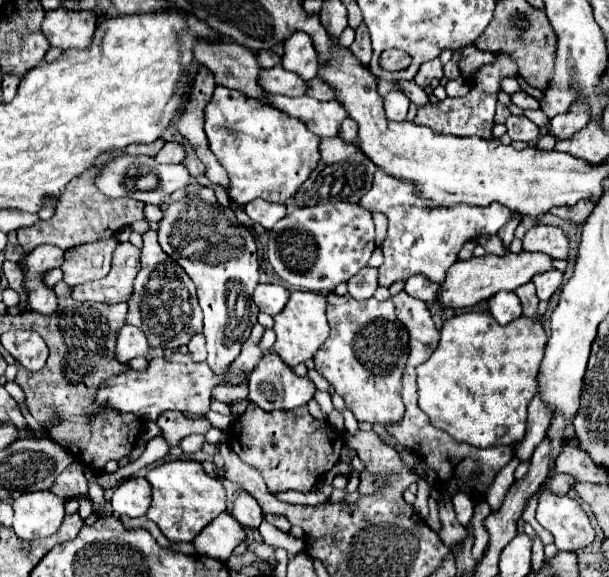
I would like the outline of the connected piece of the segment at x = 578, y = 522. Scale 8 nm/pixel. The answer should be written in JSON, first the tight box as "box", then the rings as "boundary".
{"box":[537,488,593,552],"boundary":[[[543,488],[537,502],[537,520],[555,536],[559,550],[575,552],[593,542],[593,526],[577,500],[557,496]]]}

